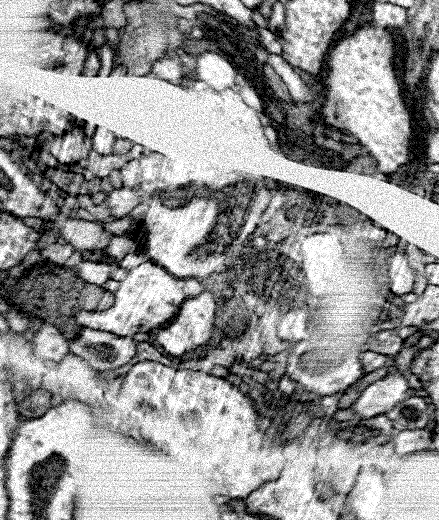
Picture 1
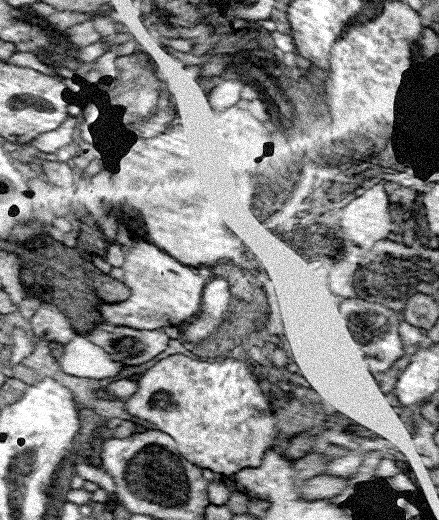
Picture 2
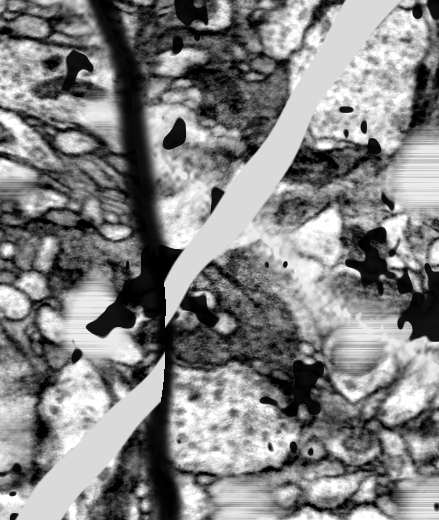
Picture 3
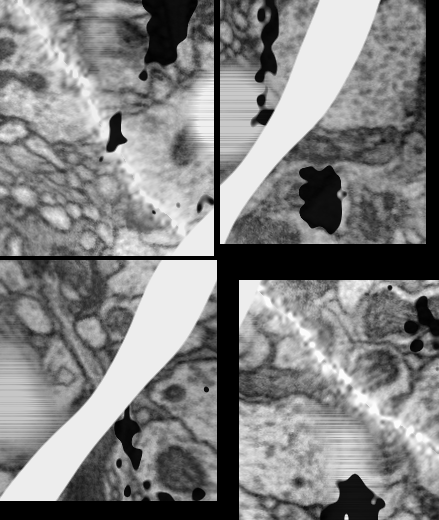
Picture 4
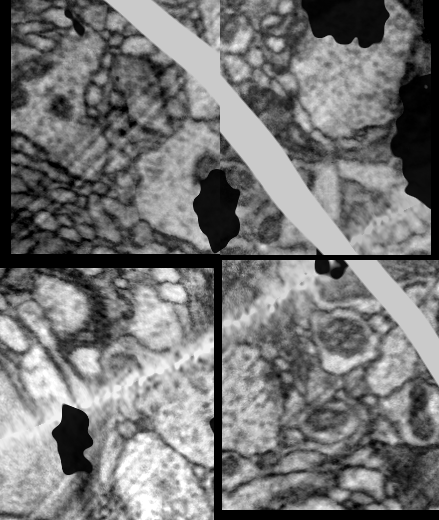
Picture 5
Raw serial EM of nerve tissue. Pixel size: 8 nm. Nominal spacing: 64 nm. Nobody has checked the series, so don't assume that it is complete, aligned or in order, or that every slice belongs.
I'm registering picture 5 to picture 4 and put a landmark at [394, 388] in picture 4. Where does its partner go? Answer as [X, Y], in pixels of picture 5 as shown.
[361, 355]

